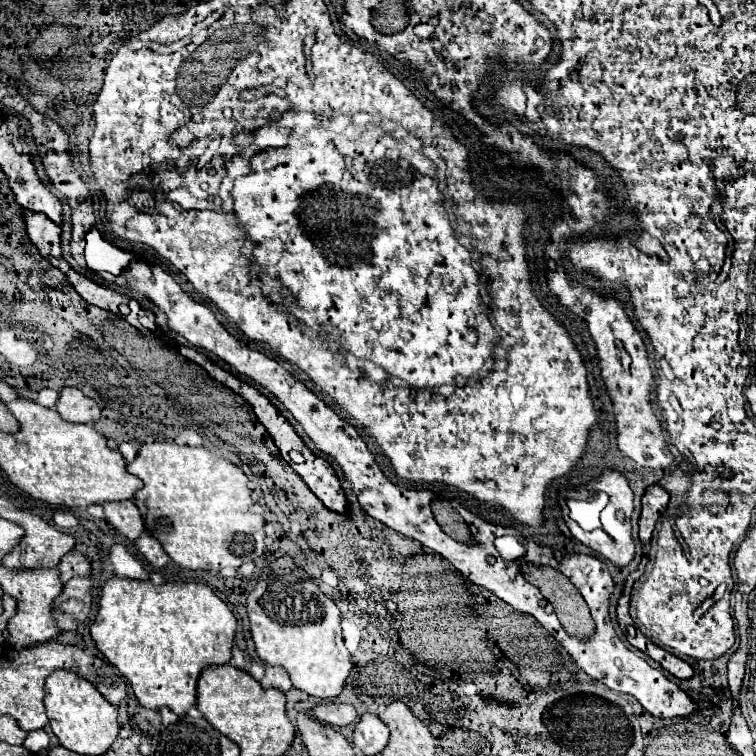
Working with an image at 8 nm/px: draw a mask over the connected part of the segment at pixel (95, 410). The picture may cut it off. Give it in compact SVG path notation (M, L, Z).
M76 387L62 389L56 411L70 423L94 423L100 417L100 407Z

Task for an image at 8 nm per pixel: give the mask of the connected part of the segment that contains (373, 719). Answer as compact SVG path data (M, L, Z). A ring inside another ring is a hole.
M364 713L354 727L354 745L364 755L378 755L388 743L388 727L376 713Z

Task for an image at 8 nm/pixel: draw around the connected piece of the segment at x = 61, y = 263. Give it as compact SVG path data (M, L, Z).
M24 211L26 215L26 231L28 231L28 237L30 241L38 247L38 251L54 265L58 267L72 283L90 283L88 277L80 275L78 271L74 271L62 257L62 249L60 249L60 235L62 235L62 229L48 221L44 215L40 213L30 213L30 211Z

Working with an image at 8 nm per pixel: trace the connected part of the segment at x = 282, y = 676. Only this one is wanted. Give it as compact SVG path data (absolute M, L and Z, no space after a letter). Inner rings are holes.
M270 665L266 667L266 675L260 681L260 685L264 689L276 687L276 689L280 689L284 693L288 693L292 689L292 681L290 681L290 675L286 673L286 669L284 667L270 667Z

